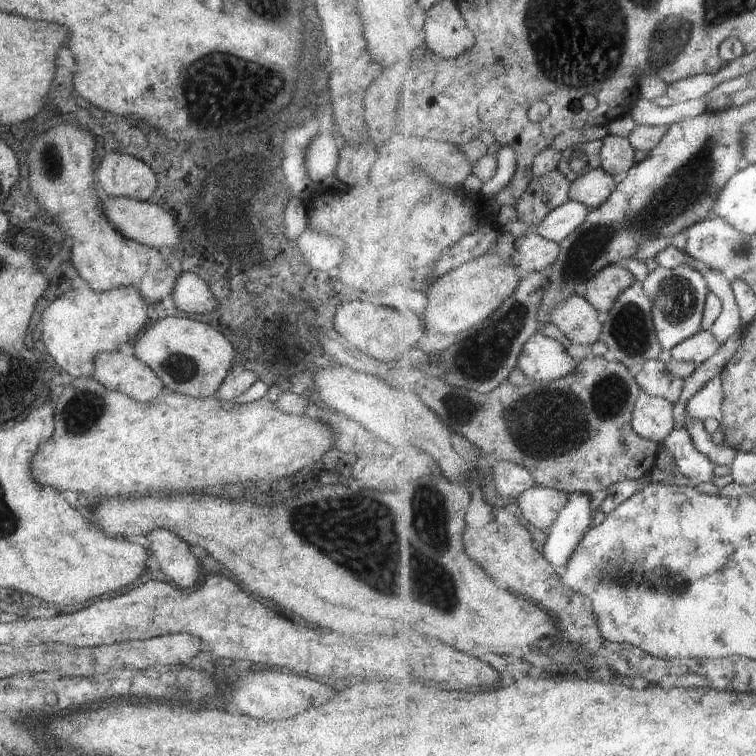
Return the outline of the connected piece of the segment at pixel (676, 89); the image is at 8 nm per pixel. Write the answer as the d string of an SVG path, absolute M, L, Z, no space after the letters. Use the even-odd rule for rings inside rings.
M750 68L750 70L726 70L726 74L724 74L724 70L722 70L718 76L692 76L692 78L680 80L680 82L676 84L667 85L668 95L673 98L675 103L702 100L702 98L706 98L714 88L720 86L722 82L730 80L732 76L738 78L738 76L750 72L752 72L752 68Z

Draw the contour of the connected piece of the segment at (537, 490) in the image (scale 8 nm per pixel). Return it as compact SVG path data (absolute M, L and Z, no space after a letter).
M538 484L520 495L520 508L524 510L524 516L528 516L530 524L544 531L549 531L556 524L568 504L570 493Z

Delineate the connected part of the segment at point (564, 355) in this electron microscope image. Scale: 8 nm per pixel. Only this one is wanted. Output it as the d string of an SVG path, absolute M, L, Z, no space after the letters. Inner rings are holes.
M538 333L526 343L518 367L528 380L550 384L570 376L574 370L578 370L580 364L582 362L568 354L564 344Z

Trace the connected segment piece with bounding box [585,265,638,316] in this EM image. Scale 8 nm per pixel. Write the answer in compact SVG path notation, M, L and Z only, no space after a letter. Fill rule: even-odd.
M612 265L590 280L585 297L606 316L621 299L622 292L628 291L637 281L634 272L630 272L626 266Z

